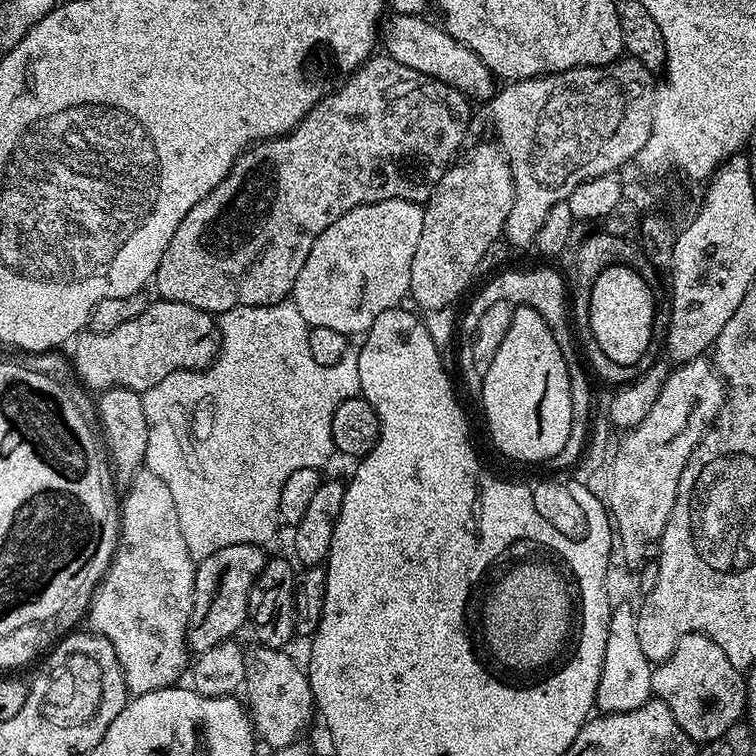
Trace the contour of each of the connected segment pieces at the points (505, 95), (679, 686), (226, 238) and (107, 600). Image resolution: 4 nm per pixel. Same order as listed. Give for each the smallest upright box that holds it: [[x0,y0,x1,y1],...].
[[483,58,654,249],[651,632,746,746],[154,54,464,314],[86,470,197,696]]

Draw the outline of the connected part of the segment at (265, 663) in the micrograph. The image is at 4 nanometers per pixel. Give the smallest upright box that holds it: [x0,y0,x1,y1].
[244,646,314,749]

